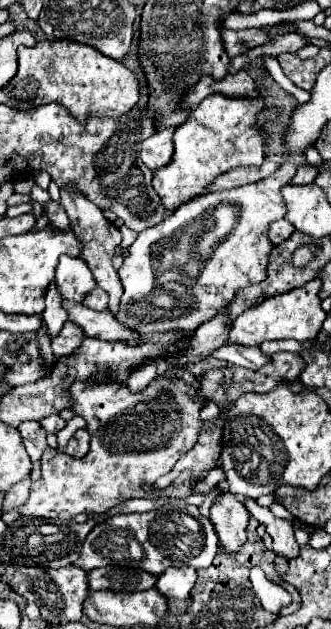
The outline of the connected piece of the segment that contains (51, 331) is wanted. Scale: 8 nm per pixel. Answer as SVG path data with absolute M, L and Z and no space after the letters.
M52 281L48 285L48 293L46 293L46 309L42 313L42 319L48 325L48 335L56 337L64 325L64 321L68 319L68 315L64 313L64 309L60 307L60 291L56 291L56 281Z

